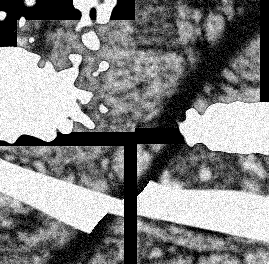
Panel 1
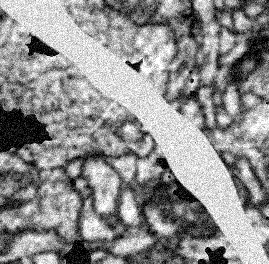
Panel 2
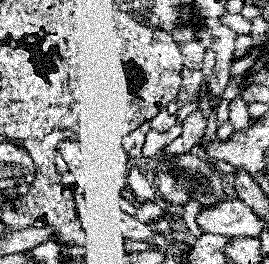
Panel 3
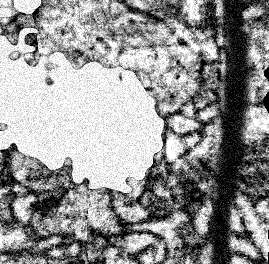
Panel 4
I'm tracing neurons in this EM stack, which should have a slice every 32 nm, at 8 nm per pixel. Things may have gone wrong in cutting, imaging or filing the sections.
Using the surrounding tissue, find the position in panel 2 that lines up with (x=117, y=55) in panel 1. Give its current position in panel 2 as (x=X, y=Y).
(x=86, y=15)

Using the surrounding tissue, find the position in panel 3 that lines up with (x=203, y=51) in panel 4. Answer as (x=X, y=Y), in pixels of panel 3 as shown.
(x=182, y=49)

